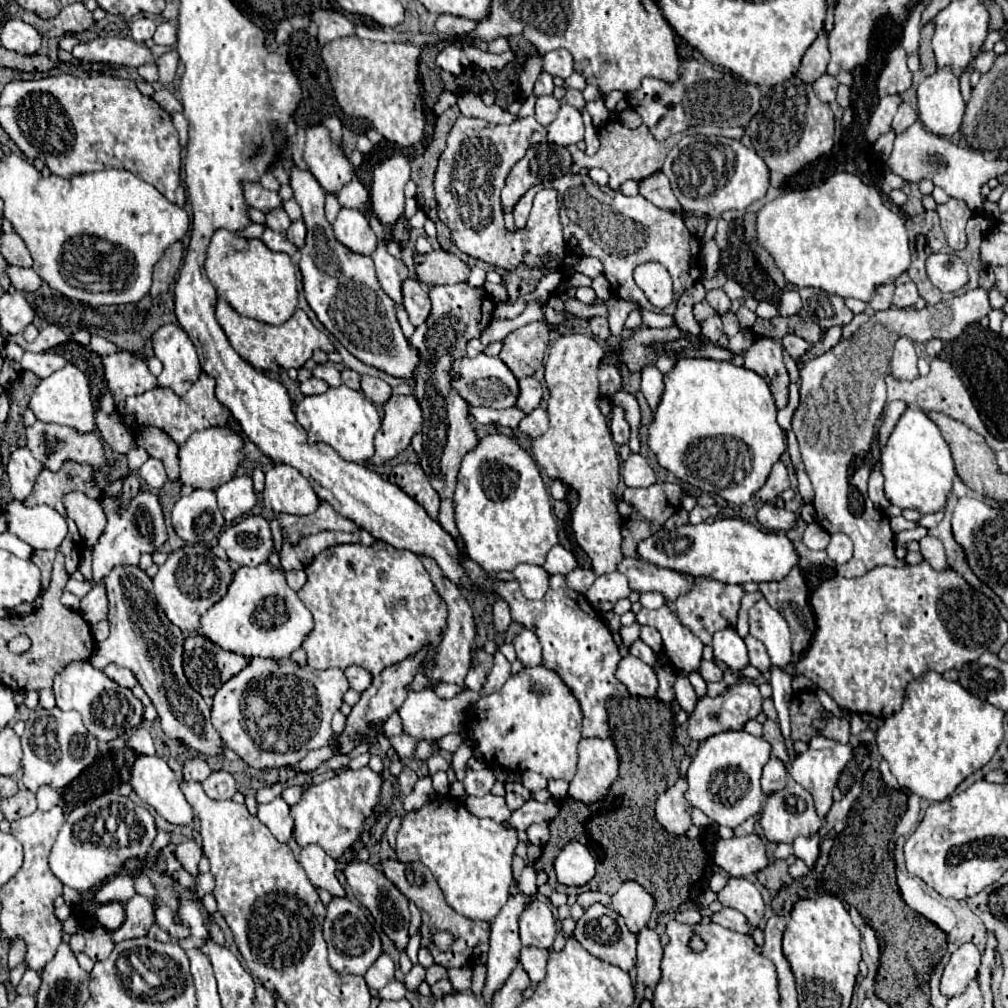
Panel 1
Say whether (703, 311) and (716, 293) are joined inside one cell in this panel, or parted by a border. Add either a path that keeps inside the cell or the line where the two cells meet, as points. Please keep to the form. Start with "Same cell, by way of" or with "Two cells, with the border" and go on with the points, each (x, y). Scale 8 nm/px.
Two cells, with the border (705, 299), (713, 308), (715, 308), (715, 310), (718, 310), (722, 315)

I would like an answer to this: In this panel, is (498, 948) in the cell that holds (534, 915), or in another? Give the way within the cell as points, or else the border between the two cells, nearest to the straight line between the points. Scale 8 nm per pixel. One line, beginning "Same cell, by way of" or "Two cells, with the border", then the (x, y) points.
Two cells, with the border (522, 946), (519, 934), (519, 920), (521, 914), (523, 914), (523, 912), (529, 907), (529, 904), (533, 900), (536, 900), (538, 897)

